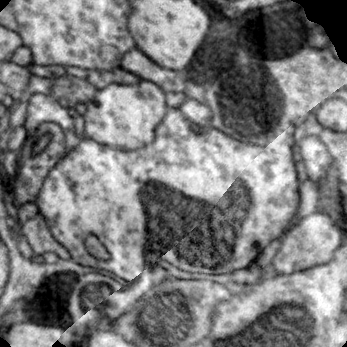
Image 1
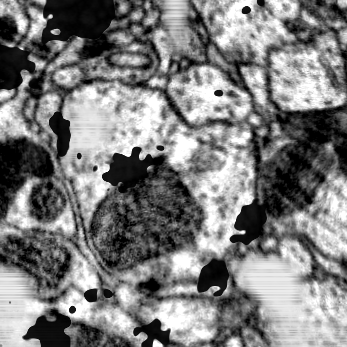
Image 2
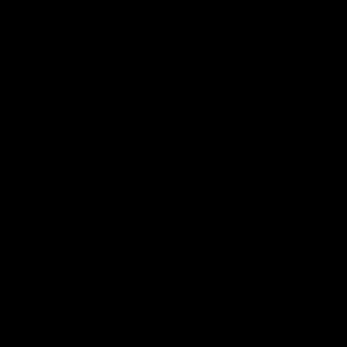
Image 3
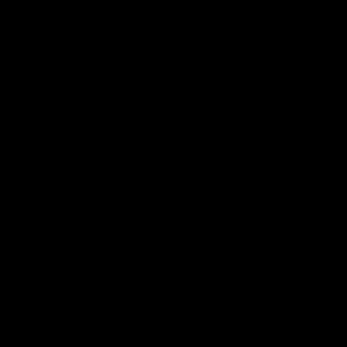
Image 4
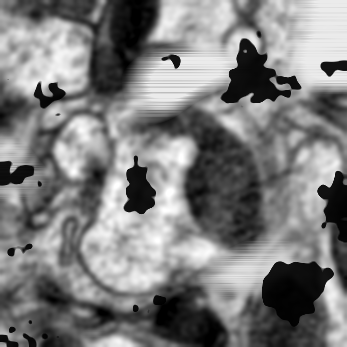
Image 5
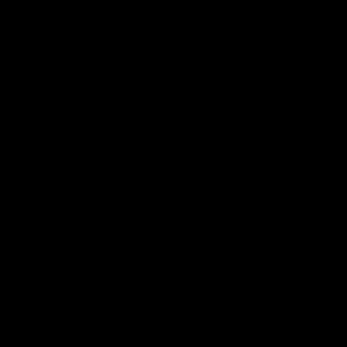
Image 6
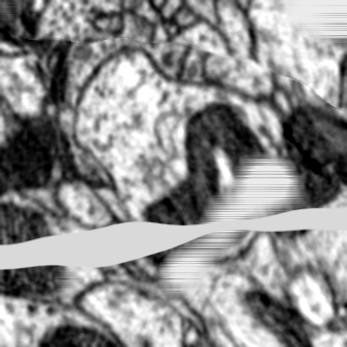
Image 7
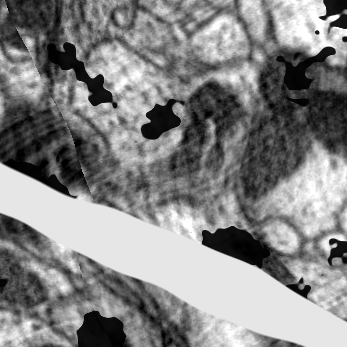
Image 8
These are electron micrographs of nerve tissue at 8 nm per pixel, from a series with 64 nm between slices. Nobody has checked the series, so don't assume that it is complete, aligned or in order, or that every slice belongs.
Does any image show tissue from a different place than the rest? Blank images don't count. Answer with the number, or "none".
none

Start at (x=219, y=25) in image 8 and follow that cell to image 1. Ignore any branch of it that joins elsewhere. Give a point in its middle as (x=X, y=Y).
(x=126, y=117)

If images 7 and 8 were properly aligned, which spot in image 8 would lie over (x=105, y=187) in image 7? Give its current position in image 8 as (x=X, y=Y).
(x=98, y=154)

